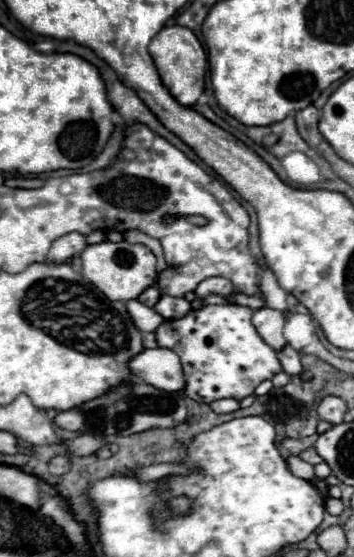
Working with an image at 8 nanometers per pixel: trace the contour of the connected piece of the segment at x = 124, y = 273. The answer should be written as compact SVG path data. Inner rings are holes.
M103 240L99 244L89 244L85 252L81 252L81 262L85 280L97 286L109 300L121 300L121 302L133 300L145 288L153 286L155 280L155 256L143 244L129 244L125 240L121 242Z

